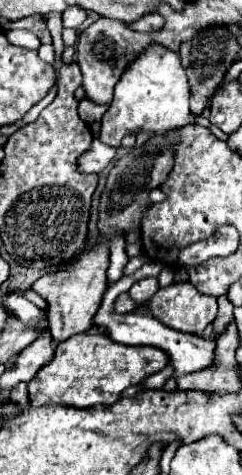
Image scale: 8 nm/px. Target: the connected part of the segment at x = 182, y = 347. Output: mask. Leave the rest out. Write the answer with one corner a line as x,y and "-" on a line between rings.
155,260
148,261
134,274
130,276
122,276
112,287
108,287
102,299
102,305
98,309
98,313
94,315
94,327
104,329
104,333
122,345
150,345
156,349
162,349
168,355
168,365
174,367
174,379
184,377
186,373
194,373
194,371
202,371
214,365
214,349
216,349
216,341
214,339
204,339
198,335
186,335
180,331
174,331
166,325
162,325
158,319
154,319
152,315
146,313
126,313
126,315
118,315
114,313
114,302
118,295
128,291
131,286
141,279
147,277
157,277
161,272
164,264

